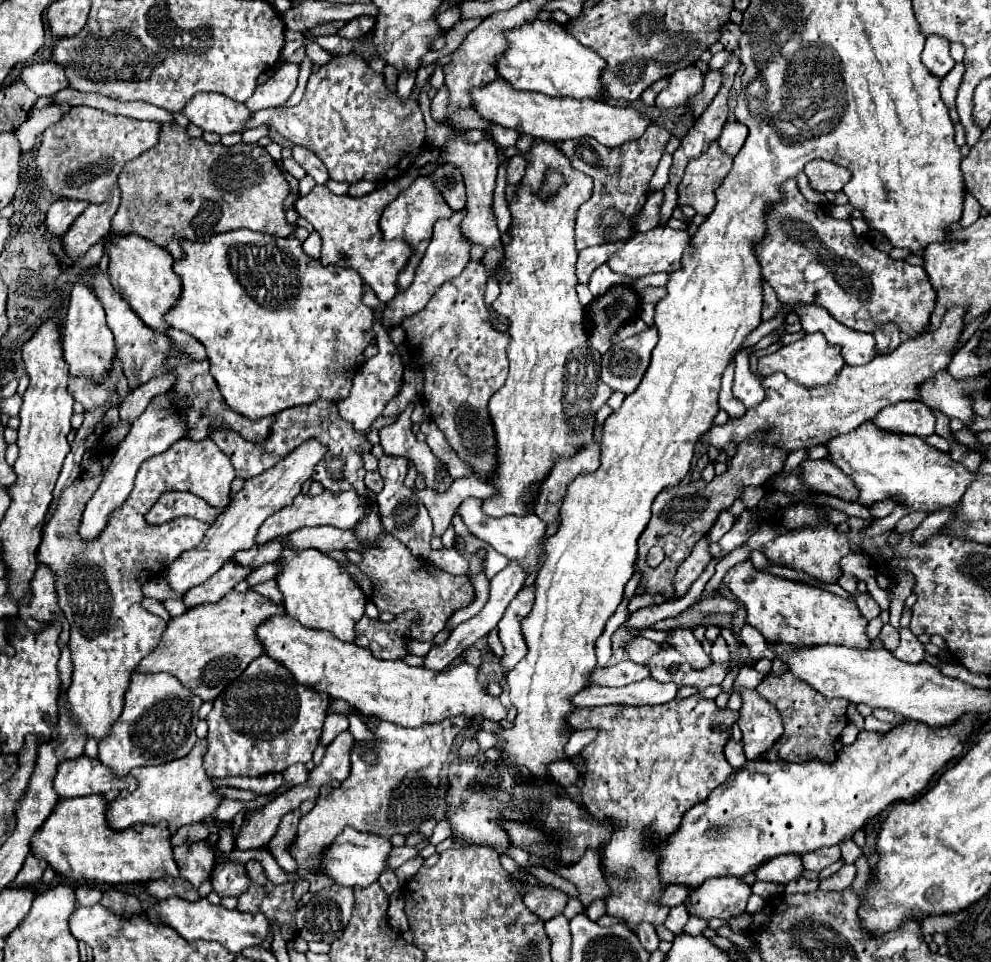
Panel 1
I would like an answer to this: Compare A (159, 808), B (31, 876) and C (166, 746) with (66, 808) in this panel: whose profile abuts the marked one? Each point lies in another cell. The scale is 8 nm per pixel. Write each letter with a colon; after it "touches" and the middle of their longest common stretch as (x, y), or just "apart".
A: touches (134, 824)
B: touches (40, 856)
C: apart

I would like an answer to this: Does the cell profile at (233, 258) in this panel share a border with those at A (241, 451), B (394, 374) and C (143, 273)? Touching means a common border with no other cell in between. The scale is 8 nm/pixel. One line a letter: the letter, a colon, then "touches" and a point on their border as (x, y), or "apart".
A: touches (306, 404)
B: touches (351, 382)
C: touches (177, 298)

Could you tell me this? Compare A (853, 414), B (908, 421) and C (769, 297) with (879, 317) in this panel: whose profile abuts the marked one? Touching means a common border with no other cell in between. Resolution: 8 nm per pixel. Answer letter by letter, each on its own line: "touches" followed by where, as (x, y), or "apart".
A: touches (916, 338)
B: apart
C: touches (774, 291)

